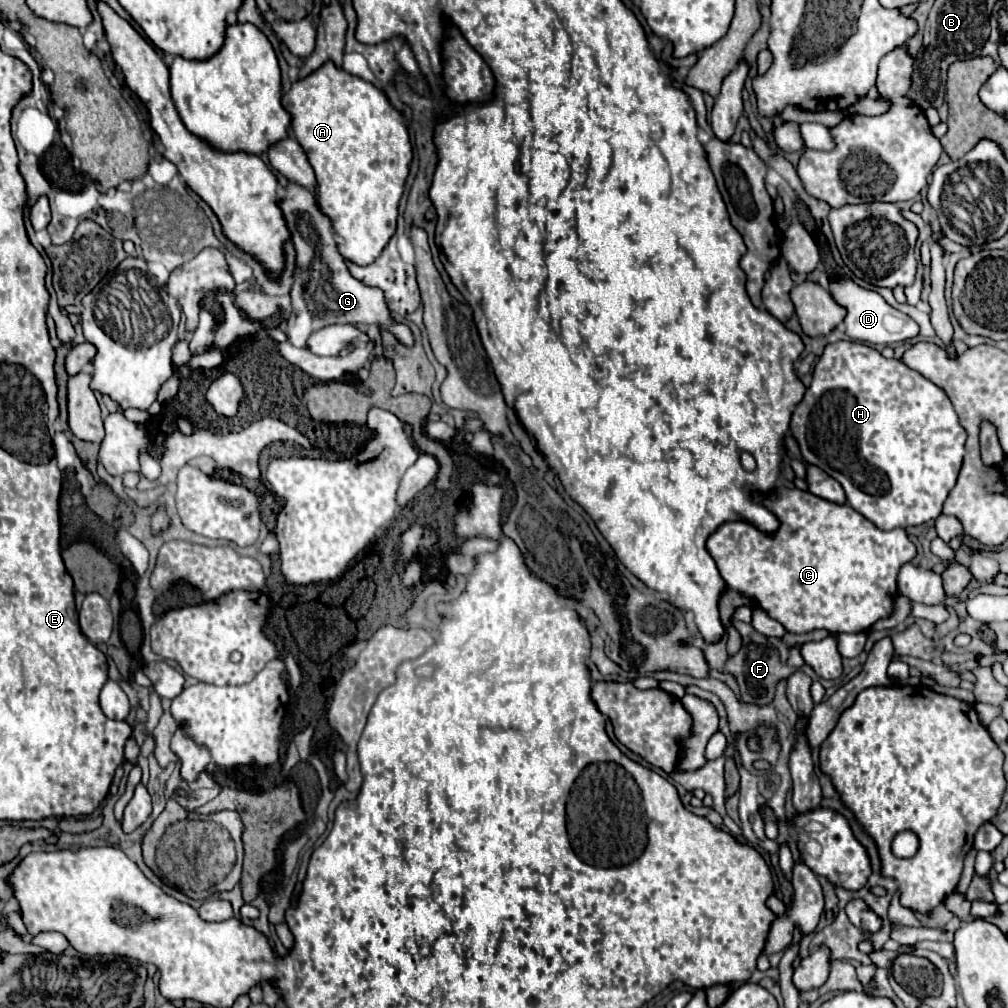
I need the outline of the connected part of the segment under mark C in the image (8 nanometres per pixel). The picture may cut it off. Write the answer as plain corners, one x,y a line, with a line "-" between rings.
777,488
769,496
757,496
757,500
781,522
773,536
759,532
747,522
727,522
707,540
707,550
731,590
751,596
771,618
797,634
817,628
829,632
865,632
877,620
891,616
897,596
897,572
901,564
911,562
915,556
915,544
907,538
903,528
879,530
849,504
839,506
797,488

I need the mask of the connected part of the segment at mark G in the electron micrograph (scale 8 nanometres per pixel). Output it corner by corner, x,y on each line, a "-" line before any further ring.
289,182
285,186
285,196
279,200
283,218
287,220
287,228
291,232
291,242
295,246
295,276
291,286
291,304
293,304
293,320
289,320
287,342
297,348
305,348
311,332
329,326
329,324
379,324
387,326
403,344
411,344
411,330
405,324
395,324
389,318
389,308
383,300
383,292
379,288
371,288
355,280
343,256
337,252
337,240
327,216
323,216
317,208
315,196
311,190

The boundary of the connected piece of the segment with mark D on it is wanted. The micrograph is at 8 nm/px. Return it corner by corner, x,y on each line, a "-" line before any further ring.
851,280
831,282
829,292
835,298
835,302
847,310
847,316
845,316
843,324
845,324
845,334
853,340
867,342
867,344
893,346
893,344
911,340
919,334
917,322
913,322
907,314
903,314
903,312
895,310
893,306
889,306
877,292
869,292
861,286
857,286
855,282
851,282

